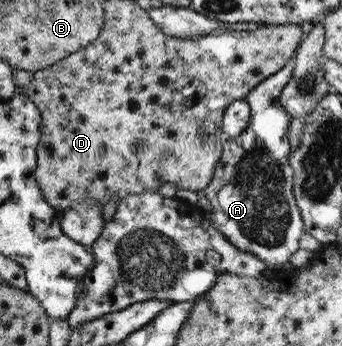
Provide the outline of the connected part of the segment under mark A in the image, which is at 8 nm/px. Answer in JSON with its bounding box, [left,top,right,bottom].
[203,63,304,265]

